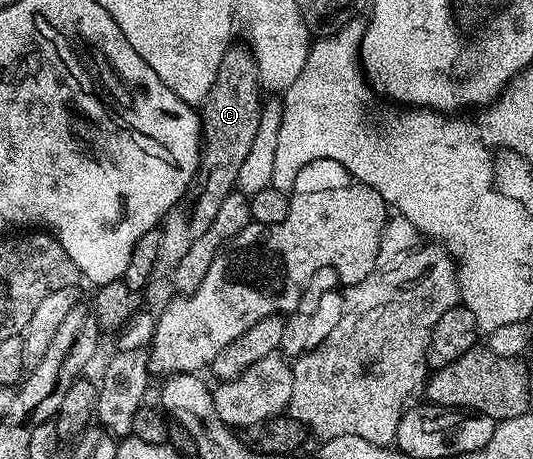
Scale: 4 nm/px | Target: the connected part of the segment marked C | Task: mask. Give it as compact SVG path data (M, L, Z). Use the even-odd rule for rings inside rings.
M232 46L221 58L221 66L217 66L215 81L211 83L211 88L207 92L207 97L203 99L201 105L201 123L203 126L203 147L199 157L199 171L187 193L168 212L159 230L160 253L157 254L158 273L167 273L173 270L177 262L189 252L189 249L202 234L208 230L209 225L221 210L221 202L229 193L236 191L239 175L243 172L243 167L247 164L247 159L251 156L251 151L255 148L255 139L259 136L259 123L263 120L263 104L259 101L261 85L258 76L258 64L250 47Z

